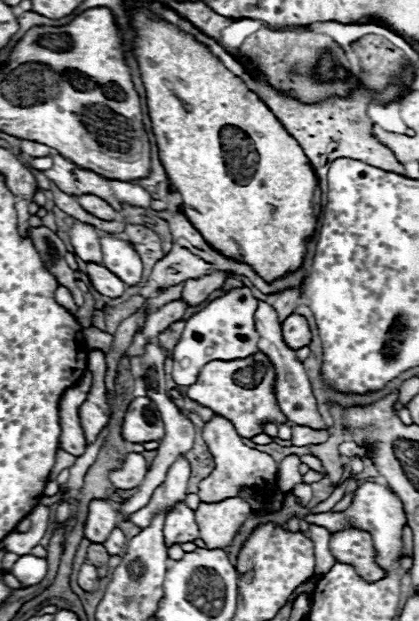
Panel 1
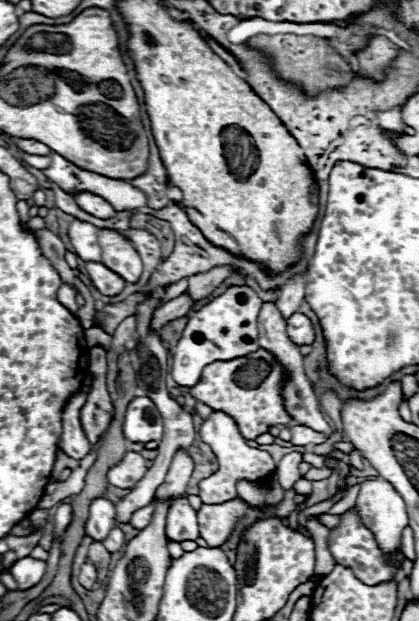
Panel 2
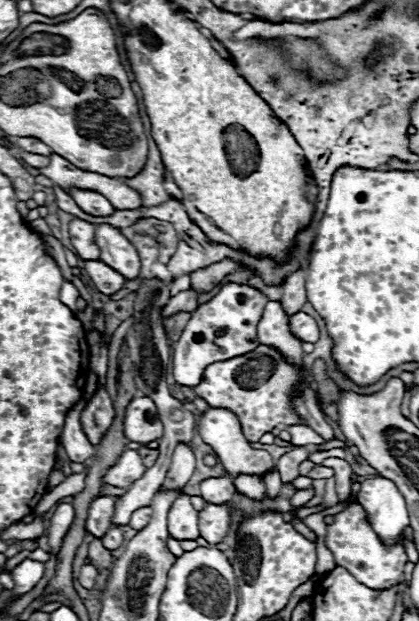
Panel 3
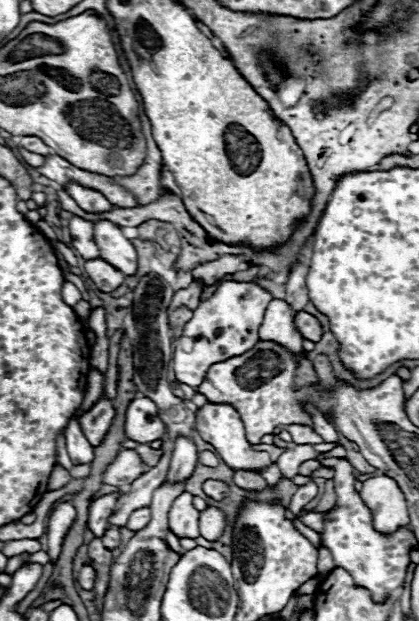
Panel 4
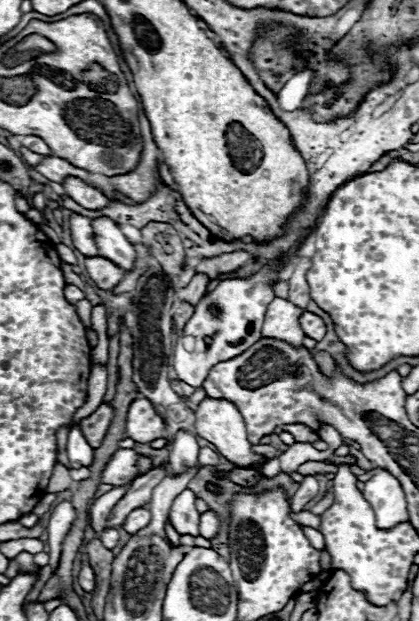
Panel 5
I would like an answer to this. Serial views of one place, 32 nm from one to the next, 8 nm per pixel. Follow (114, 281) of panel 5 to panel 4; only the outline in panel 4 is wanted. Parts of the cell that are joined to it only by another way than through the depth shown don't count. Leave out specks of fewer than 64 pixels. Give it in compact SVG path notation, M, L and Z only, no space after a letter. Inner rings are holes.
M102 258L86 260L86 272L92 278L92 282L96 284L96 288L102 292L108 292L108 294L114 292L124 282L124 274L118 272L108 262L104 262Z

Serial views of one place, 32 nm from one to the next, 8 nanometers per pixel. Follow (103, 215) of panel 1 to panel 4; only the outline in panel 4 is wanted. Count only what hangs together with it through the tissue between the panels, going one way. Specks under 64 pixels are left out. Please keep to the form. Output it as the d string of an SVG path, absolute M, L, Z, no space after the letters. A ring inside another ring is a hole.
M70 182L66 186L66 192L76 200L76 204L86 210L86 212L94 212L94 214L102 214L102 212L110 212L112 204L96 190L92 188L82 188L80 184Z

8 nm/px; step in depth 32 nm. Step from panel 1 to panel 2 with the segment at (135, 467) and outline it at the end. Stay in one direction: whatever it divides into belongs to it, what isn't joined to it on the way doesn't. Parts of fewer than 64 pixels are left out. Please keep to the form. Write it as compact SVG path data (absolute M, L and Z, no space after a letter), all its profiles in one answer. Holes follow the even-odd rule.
M126 452L122 462L108 472L108 482L116 488L132 488L146 474L146 460L138 452Z

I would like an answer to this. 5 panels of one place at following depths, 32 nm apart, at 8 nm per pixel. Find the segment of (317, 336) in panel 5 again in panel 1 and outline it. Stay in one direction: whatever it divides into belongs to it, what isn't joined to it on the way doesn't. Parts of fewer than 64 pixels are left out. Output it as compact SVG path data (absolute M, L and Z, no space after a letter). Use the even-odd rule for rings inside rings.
M292 314L282 322L282 338L288 344L288 348L300 350L300 348L310 344L312 334L310 334L310 328L308 328L306 320L298 314Z

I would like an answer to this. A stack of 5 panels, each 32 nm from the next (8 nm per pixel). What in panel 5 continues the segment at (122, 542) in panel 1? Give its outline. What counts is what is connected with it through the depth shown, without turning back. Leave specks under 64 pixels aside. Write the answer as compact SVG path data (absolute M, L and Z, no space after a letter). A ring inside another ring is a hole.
M106 528L98 538L102 540L102 544L104 544L106 548L110 548L110 550L112 550L112 548L118 544L120 534L118 534L118 530L116 530L116 528Z

